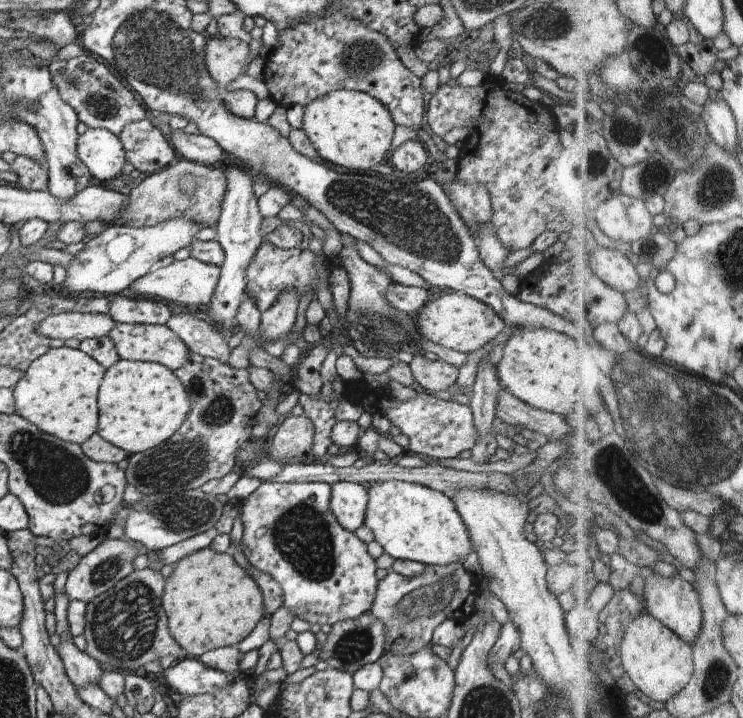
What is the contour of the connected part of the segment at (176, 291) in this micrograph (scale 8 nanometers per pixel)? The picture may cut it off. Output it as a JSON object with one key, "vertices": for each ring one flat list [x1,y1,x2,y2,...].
{"vertices":[[188,257,184,260,175,260,169,266,157,266,152,268,144,276,133,282,129,288,136,296,156,298,169,304,180,304,186,306,187,310,195,311,204,308,218,286,218,280,222,274,222,265,207,264,197,258]]}

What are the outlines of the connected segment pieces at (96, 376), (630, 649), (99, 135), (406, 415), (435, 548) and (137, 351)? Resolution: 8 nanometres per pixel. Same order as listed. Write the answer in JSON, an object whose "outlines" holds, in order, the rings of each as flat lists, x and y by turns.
{"outlines":[[[50,348,30,364,14,387,15,413,42,432,81,445,98,430,97,394,104,373,105,368,79,348]],[[649,612,637,618,627,630,621,653,629,676,638,688,654,700,667,702,673,699,690,686,697,674,693,644]],[[89,129,78,135,76,154,94,178,102,182,121,176,126,154,120,138,106,129]],[[363,377,361,381,345,383,344,392,347,399,368,402,375,413,385,416,392,426,398,426,400,432,408,436,410,440,406,447,408,453,427,459,442,460,442,458,454,458,476,444,478,434,474,428,474,417,470,405,446,401,425,392,418,392,410,399,397,400,389,394,386,384,366,377]],[[385,479,367,485,367,491,368,506,366,506,364,526,372,531,375,541,392,558,418,561,424,565,447,565,458,562,458,560,465,561,468,554,472,552,473,546,470,542,469,530,447,493,412,484,412,482]],[[116,323,116,328,110,330,107,338,114,344,120,359,158,363,172,371,190,360,190,348,166,325]]]}

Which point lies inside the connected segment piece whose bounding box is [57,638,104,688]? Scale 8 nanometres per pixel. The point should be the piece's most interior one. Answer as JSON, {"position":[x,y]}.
{"position":[82,670]}

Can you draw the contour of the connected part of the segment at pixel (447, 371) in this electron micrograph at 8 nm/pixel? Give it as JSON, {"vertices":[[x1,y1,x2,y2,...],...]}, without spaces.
{"vertices":[[415,356,409,363,414,378,421,386,439,392,457,383,458,368,435,358,430,360,423,356]]}

